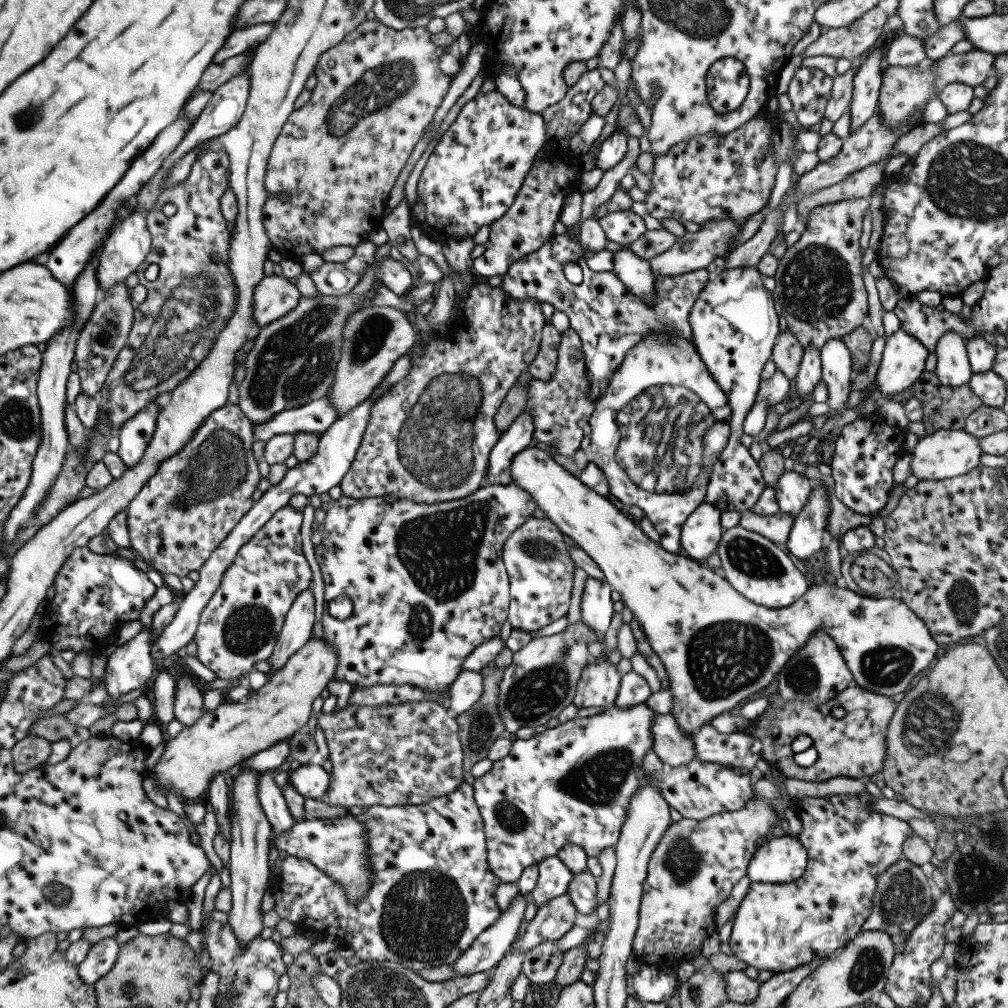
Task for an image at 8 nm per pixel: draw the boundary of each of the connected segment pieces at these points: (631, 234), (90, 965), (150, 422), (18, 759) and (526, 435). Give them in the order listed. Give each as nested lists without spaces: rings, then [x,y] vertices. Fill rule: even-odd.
[[[632,209],[625,211],[612,211],[599,218],[598,222],[606,233],[608,240],[620,244],[631,244],[647,229],[644,220]]]
[[[115,938],[103,939],[89,949],[86,958],[76,967],[78,976],[84,984],[93,985],[102,976],[108,974],[120,953],[120,946]]]
[[[156,400],[122,424],[119,437],[120,449],[117,454],[127,468],[136,467],[140,459],[145,456],[160,410],[161,403]]]
[[[36,734],[26,735],[11,748],[14,769],[23,773],[46,763],[51,742]]]
[[[526,410],[510,424],[510,428],[496,441],[489,455],[486,473],[488,484],[498,484],[498,476],[511,466],[514,456],[530,446],[534,429],[532,414]]]

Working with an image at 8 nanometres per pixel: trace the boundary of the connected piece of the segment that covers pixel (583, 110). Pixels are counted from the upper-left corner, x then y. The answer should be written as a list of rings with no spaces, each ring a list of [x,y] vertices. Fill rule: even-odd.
[[[598,69],[587,70],[582,74],[580,79],[568,89],[564,98],[553,104],[551,107],[544,109],[540,114],[543,117],[546,126],[546,142],[543,145],[544,157],[534,162],[530,172],[526,175],[522,186],[519,188],[515,201],[506,211],[502,218],[493,221],[490,227],[489,239],[487,241],[484,253],[475,258],[472,262],[472,268],[482,276],[503,276],[508,272],[508,268],[520,260],[522,257],[528,256],[532,252],[536,252],[545,242],[551,239],[554,232],[554,224],[559,220],[562,206],[564,206],[564,198],[570,192],[580,192],[580,184],[582,184],[582,155],[573,155],[570,151],[570,138],[576,134],[584,123],[595,114],[592,111],[592,98],[604,88],[604,80],[600,77]]]

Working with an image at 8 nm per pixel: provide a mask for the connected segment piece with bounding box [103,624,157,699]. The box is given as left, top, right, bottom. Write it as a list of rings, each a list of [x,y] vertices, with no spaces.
[[[151,624],[149,628],[140,630],[132,640],[119,646],[107,657],[103,674],[107,696],[116,699],[152,681],[157,673],[152,664],[150,647],[152,627]]]

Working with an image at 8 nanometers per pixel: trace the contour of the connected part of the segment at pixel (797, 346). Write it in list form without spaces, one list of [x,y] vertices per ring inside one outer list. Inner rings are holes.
[[[787,330],[778,336],[771,360],[776,365],[776,369],[791,380],[798,373],[804,350],[798,338]]]

